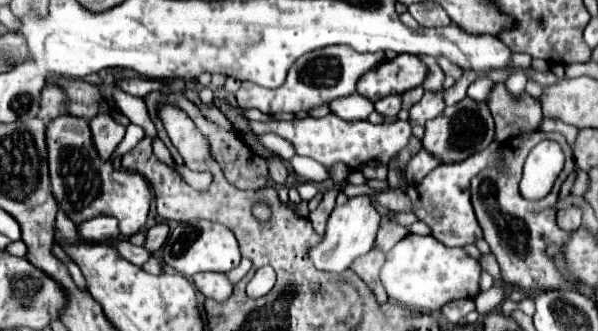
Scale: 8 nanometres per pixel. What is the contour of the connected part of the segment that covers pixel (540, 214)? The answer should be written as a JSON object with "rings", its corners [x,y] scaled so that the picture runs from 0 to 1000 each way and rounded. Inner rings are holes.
{"rings":[[[896,396],[896,402],[880,402],[870,414],[860,414],[860,432],[846,432],[846,517],[809,517],[789,541],[789,559],[786,559],[789,625],[793,625],[796,662],[803,674],[806,710],[836,801],[836,831],[846,861],[860,861],[880,885],[900,885],[900,879],[920,879],[920,873],[963,879],[957,849],[950,849],[950,837],[940,819],[933,819],[933,795],[926,789],[926,776],[920,776],[913,764],[920,734],[930,734],[933,746],[940,746],[943,728],[950,728],[950,716],[953,716],[950,698],[943,698],[930,680],[930,644],[926,644],[923,619],[930,613],[933,577],[936,577],[940,553],[946,547],[946,535],[957,523],[957,511],[960,511],[957,450],[946,432],[943,408]],[[910,420],[926,420],[936,432],[946,492],[943,492],[943,511],[936,517],[923,577],[903,607],[883,607],[870,589],[870,571],[866,571],[866,553],[873,535],[873,505],[876,505],[876,486],[883,474],[886,450]]]}

